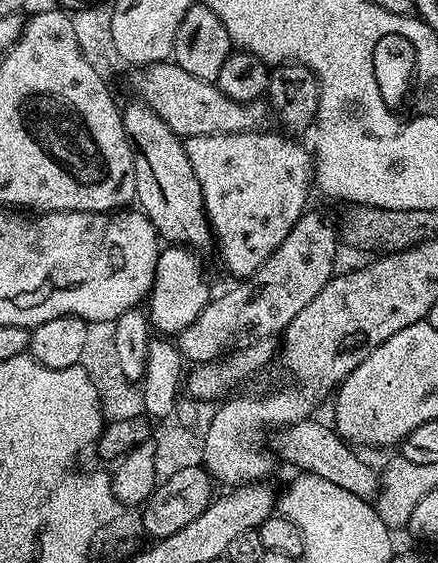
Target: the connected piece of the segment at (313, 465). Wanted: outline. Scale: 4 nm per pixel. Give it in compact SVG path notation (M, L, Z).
M308 419L305 421L298 421L297 423L293 423L292 425L286 426L278 432L274 434L275 437L275 449L274 452L277 454L279 452L279 457L283 461L288 461L289 464L291 465L296 465L296 470L305 472L305 473L312 473L313 475L321 475L321 479L329 479L329 483L337 483L337 487L345 487L345 491L353 491L353 495L357 495L358 497L366 497L368 499L374 498L376 494L379 492L379 478L380 474L377 472L377 469L374 469L373 466L370 465L369 462L367 461L362 461L361 458L358 457L357 454L354 453L356 450L352 448L348 442L344 441L342 437L339 436L338 433L335 432L334 428L330 424L327 425L323 421L315 421L316 419Z

